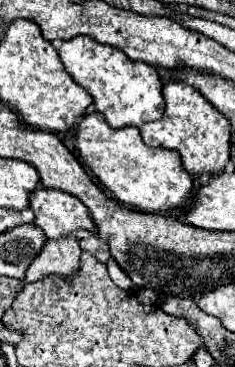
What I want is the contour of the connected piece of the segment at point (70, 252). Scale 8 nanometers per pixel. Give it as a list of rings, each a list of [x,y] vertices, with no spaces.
[[[65,235],[53,241],[49,239],[45,241],[45,247],[41,249],[41,253],[31,261],[23,281],[25,283],[39,281],[49,273],[61,273],[71,279],[73,273],[77,273],[79,269],[79,255],[81,255],[81,247],[75,235]]]

